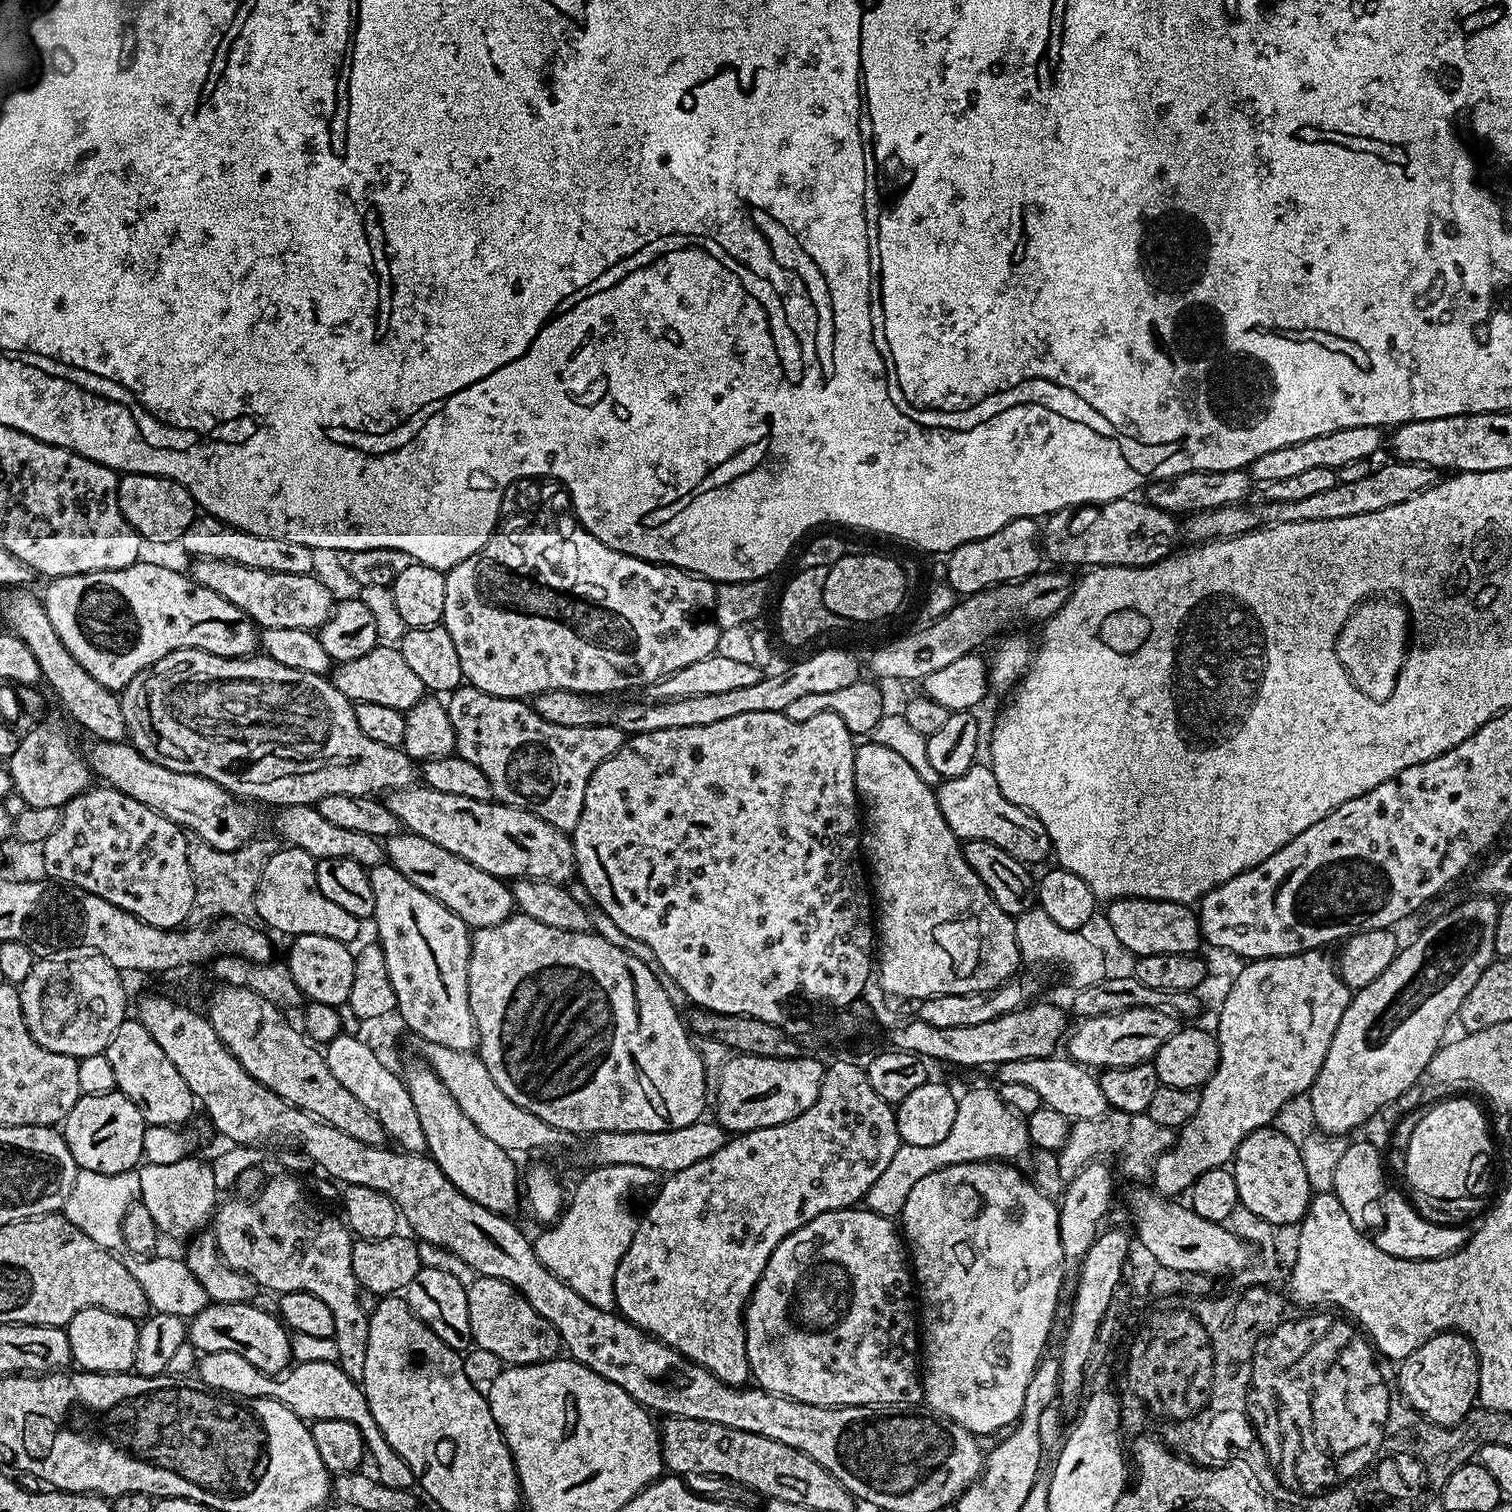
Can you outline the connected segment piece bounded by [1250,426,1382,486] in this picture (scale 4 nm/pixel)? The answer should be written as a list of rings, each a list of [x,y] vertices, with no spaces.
[[[1350,426],[1346,430],[1334,430],[1330,434],[1318,434],[1318,438],[1306,438],[1306,442],[1298,442],[1294,446],[1281,446],[1278,450],[1270,450],[1270,454],[1262,454],[1250,465],[1250,475],[1257,485],[1263,486],[1270,482],[1283,482],[1285,478],[1291,478],[1298,474],[1303,474],[1305,470],[1311,470],[1318,466],[1343,470],[1351,464],[1356,464],[1359,460],[1364,460],[1367,456],[1372,456],[1380,448],[1381,429],[1374,426]]]

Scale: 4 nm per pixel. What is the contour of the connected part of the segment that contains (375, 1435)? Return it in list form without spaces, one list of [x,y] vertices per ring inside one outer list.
[[[214,1351],[201,1355],[199,1359],[199,1376],[197,1376],[199,1381],[216,1392],[224,1392],[230,1396],[266,1397],[280,1400],[306,1422],[334,1419],[351,1421],[364,1437],[367,1455],[369,1459],[372,1458],[376,1466],[374,1470],[377,1479],[394,1489],[411,1489],[415,1485],[416,1477],[413,1471],[410,1470],[405,1460],[389,1446],[385,1436],[378,1429],[377,1423],[374,1422],[363,1389],[345,1374],[339,1364],[330,1362],[296,1364],[291,1369],[292,1374],[287,1373],[282,1377],[276,1377],[258,1370],[240,1354]]]

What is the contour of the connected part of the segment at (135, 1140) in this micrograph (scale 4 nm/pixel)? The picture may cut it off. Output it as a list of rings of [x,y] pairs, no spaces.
[[[120,1091],[97,1096],[81,1095],[80,1101],[62,1122],[62,1135],[74,1154],[77,1169],[94,1170],[98,1174],[131,1172],[141,1163],[142,1138],[146,1125],[138,1106]]]

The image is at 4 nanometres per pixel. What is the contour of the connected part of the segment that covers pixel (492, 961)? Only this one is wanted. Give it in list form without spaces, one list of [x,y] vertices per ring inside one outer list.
[[[523,914],[507,916],[498,926],[486,926],[475,929],[471,933],[472,949],[468,963],[468,1001],[470,1014],[476,1023],[476,1038],[480,1061],[490,1070],[490,1078],[498,1082],[498,1090],[510,1098],[510,1102],[518,1102],[522,1110],[530,1110],[530,1114],[538,1114],[542,1122],[550,1122],[550,1126],[561,1128],[564,1132],[579,1134],[608,1131],[670,1131],[682,1126],[690,1126],[705,1115],[706,1074],[702,1070],[702,1058],[698,1054],[693,1037],[682,1019],[681,1013],[666,998],[666,990],[658,986],[658,978],[638,962],[626,950],[618,950],[618,946],[610,946],[608,936],[595,936],[595,931],[571,932],[570,930],[554,930],[554,926],[542,926],[542,922],[534,922],[534,918]]]

